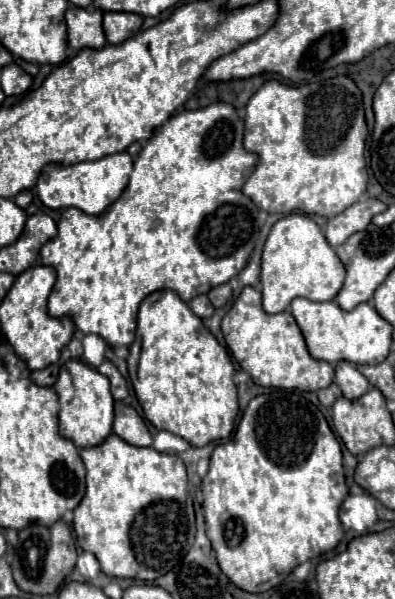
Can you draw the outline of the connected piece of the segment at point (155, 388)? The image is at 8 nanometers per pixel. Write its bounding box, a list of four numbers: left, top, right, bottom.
[134,290,238,446]

